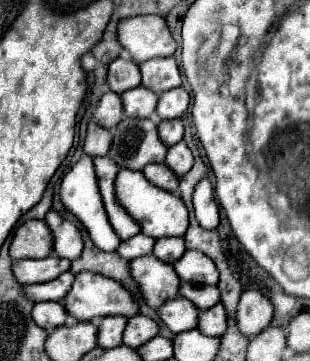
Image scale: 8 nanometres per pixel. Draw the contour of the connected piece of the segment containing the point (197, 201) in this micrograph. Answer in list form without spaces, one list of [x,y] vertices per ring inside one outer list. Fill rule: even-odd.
[[[202,179],[194,189],[194,213],[204,229],[216,229],[220,223],[218,203],[208,179]]]

